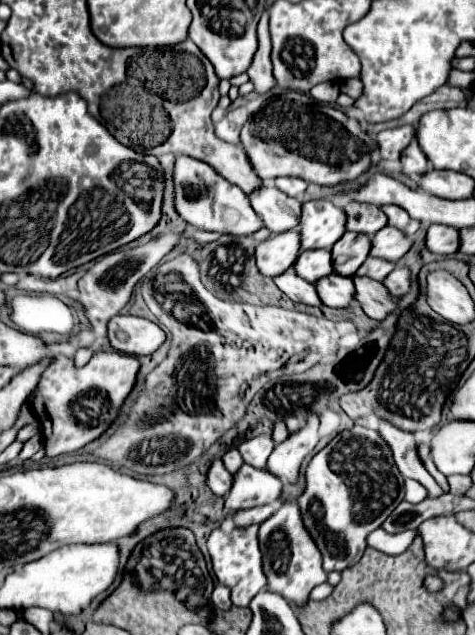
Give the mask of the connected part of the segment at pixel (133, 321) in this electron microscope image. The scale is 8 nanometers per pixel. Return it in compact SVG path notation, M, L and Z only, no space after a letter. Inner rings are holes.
M117 314L111 318L107 336L117 352L129 356L151 354L165 342L165 332L157 324L131 314Z

